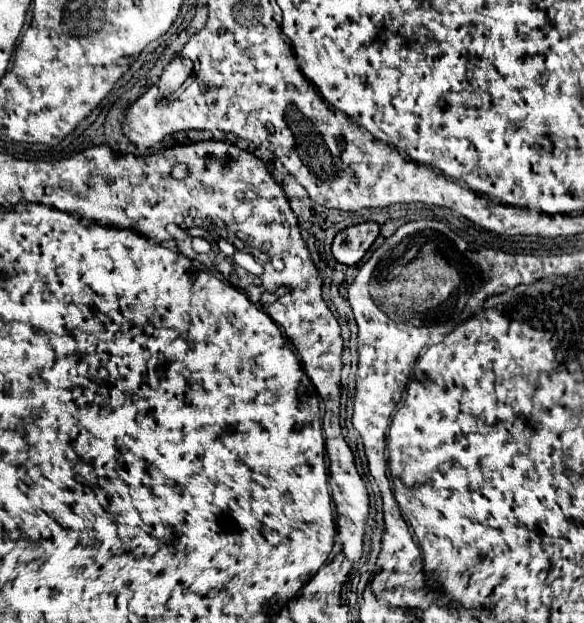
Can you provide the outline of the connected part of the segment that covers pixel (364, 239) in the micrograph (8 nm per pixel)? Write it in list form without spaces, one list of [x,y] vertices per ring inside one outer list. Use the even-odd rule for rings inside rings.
[[[364,222],[350,226],[336,234],[332,244],[332,254],[340,264],[358,264],[368,252],[372,242],[378,238],[380,226],[376,222]]]

